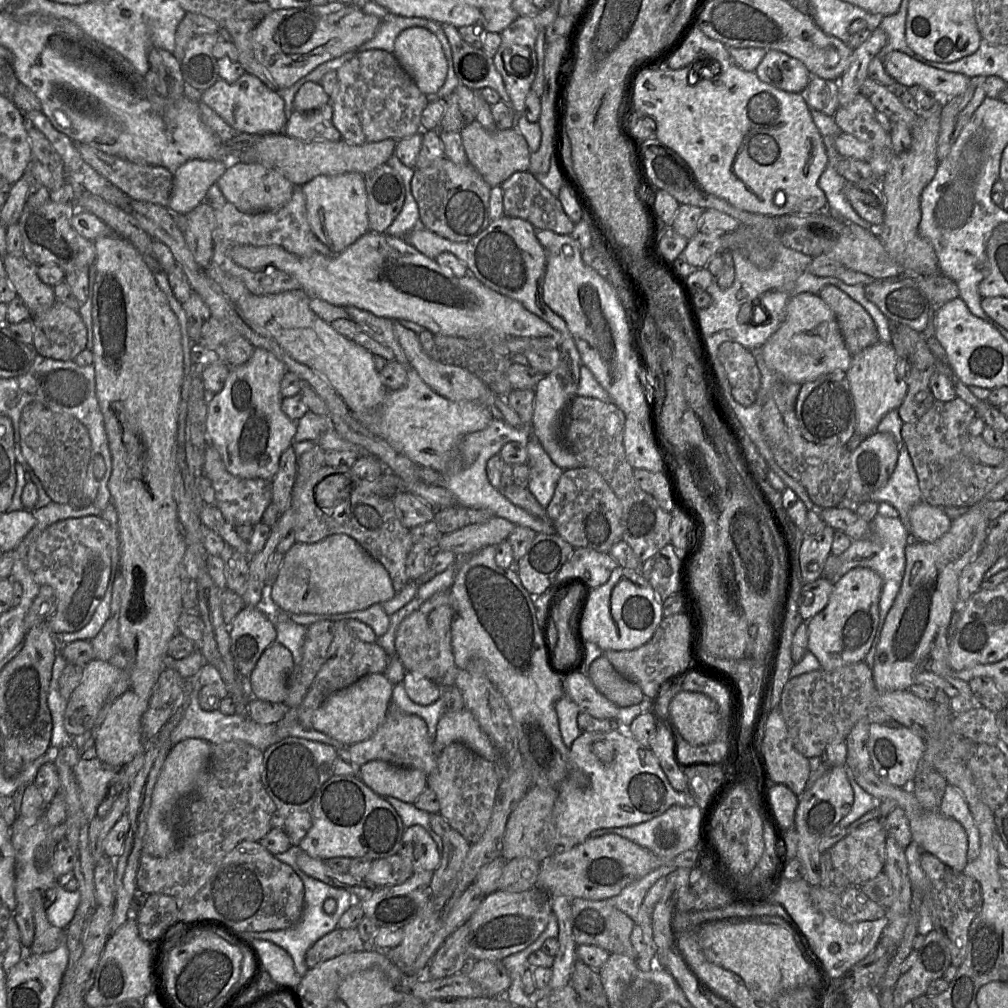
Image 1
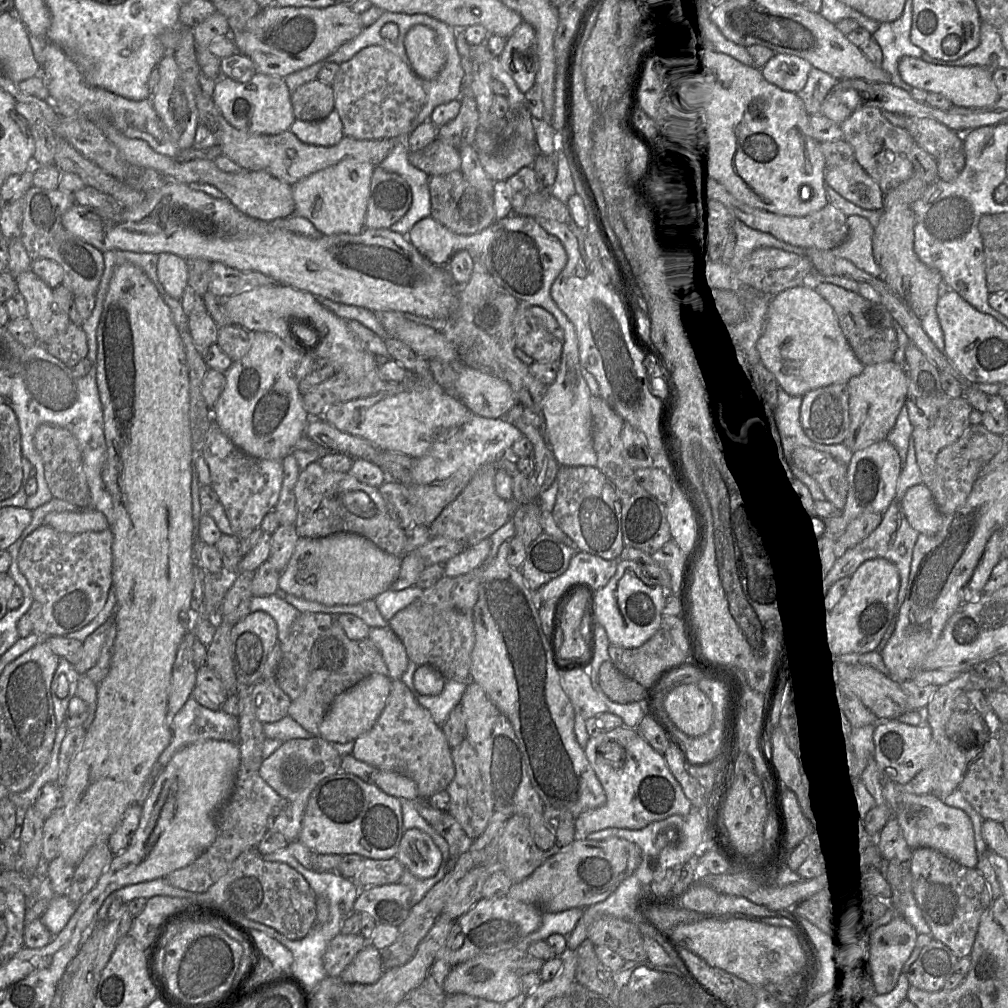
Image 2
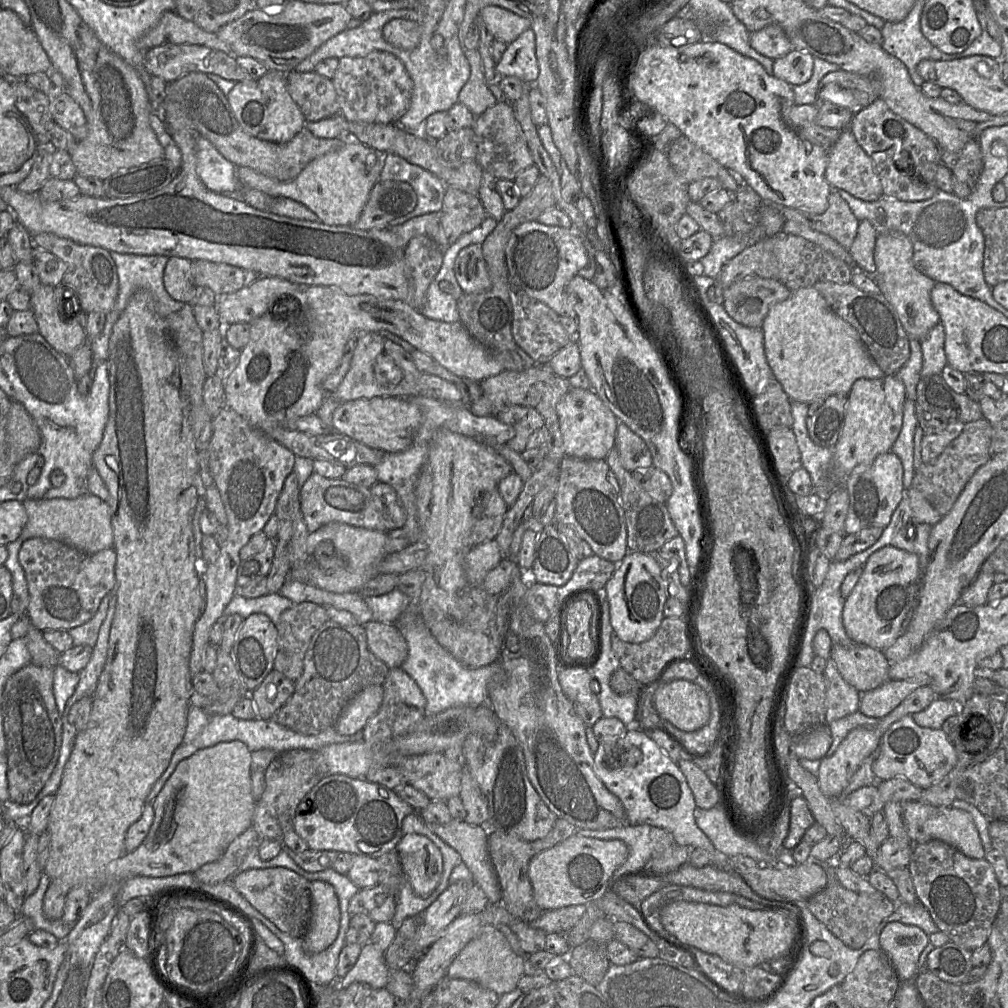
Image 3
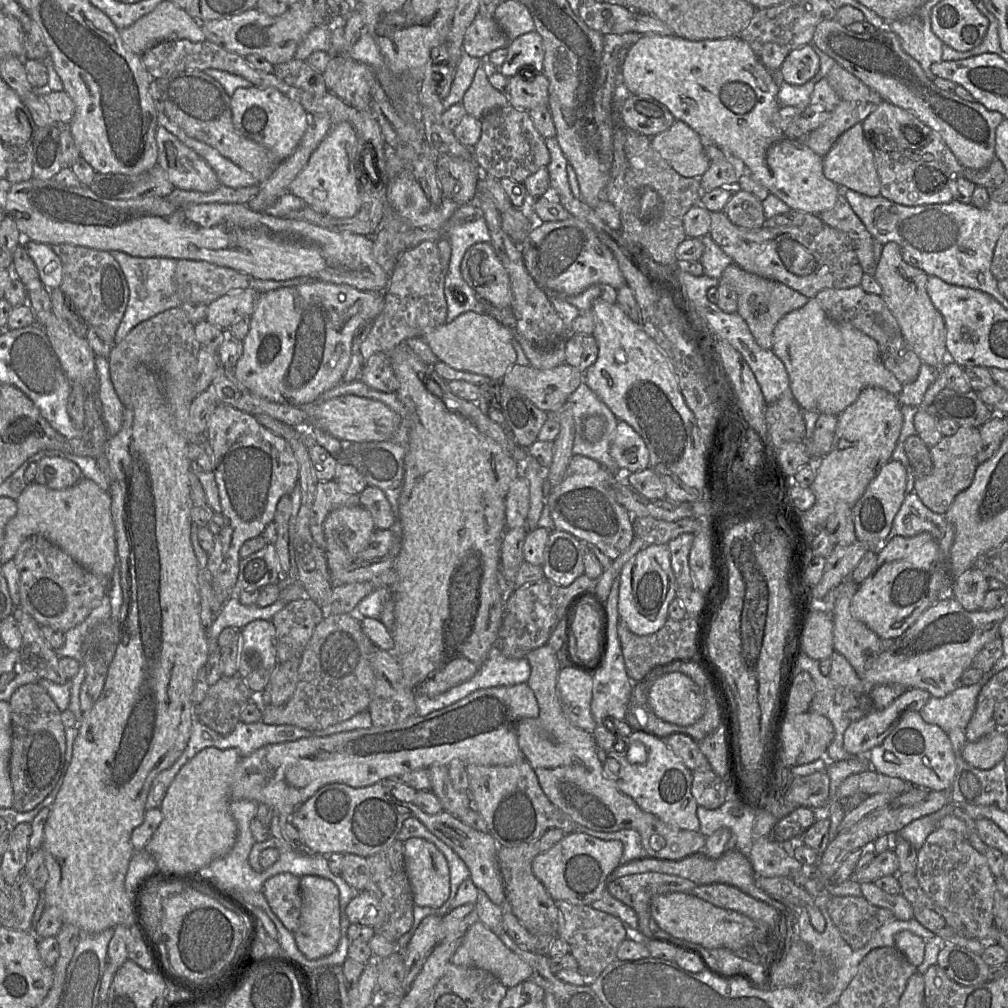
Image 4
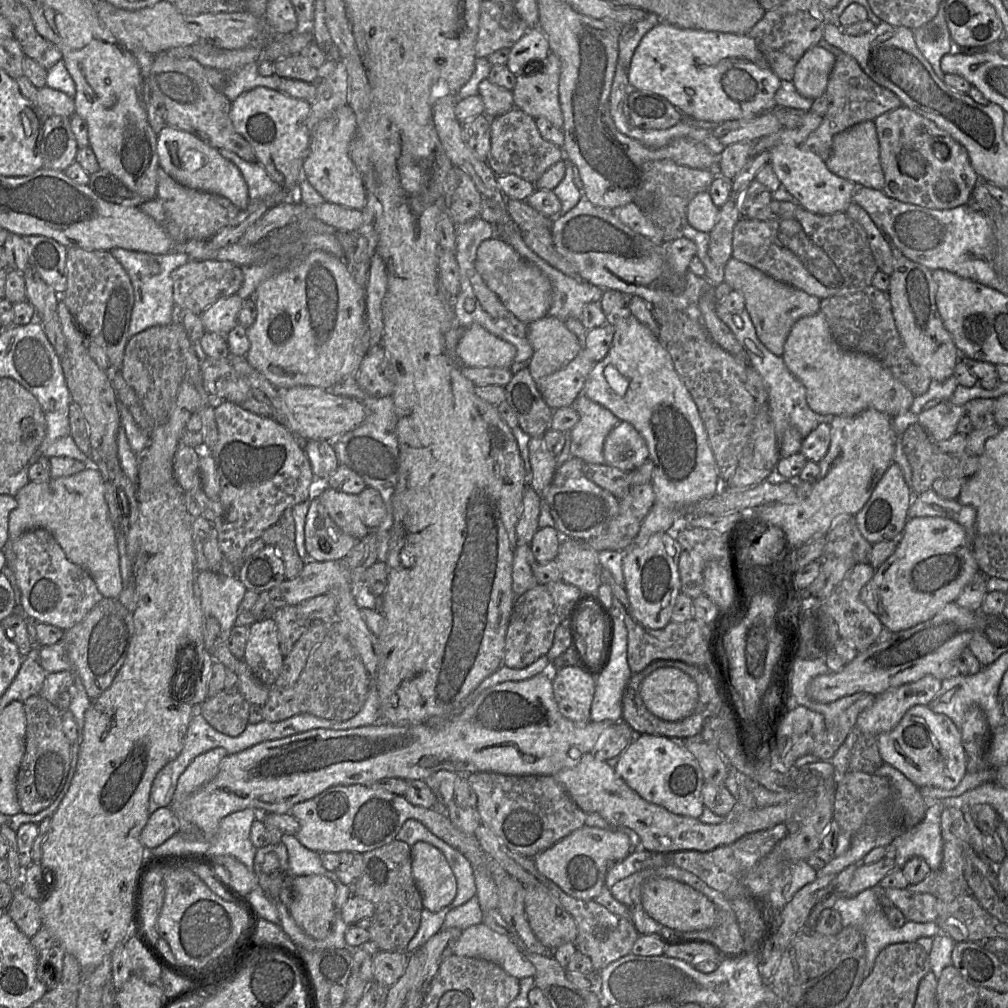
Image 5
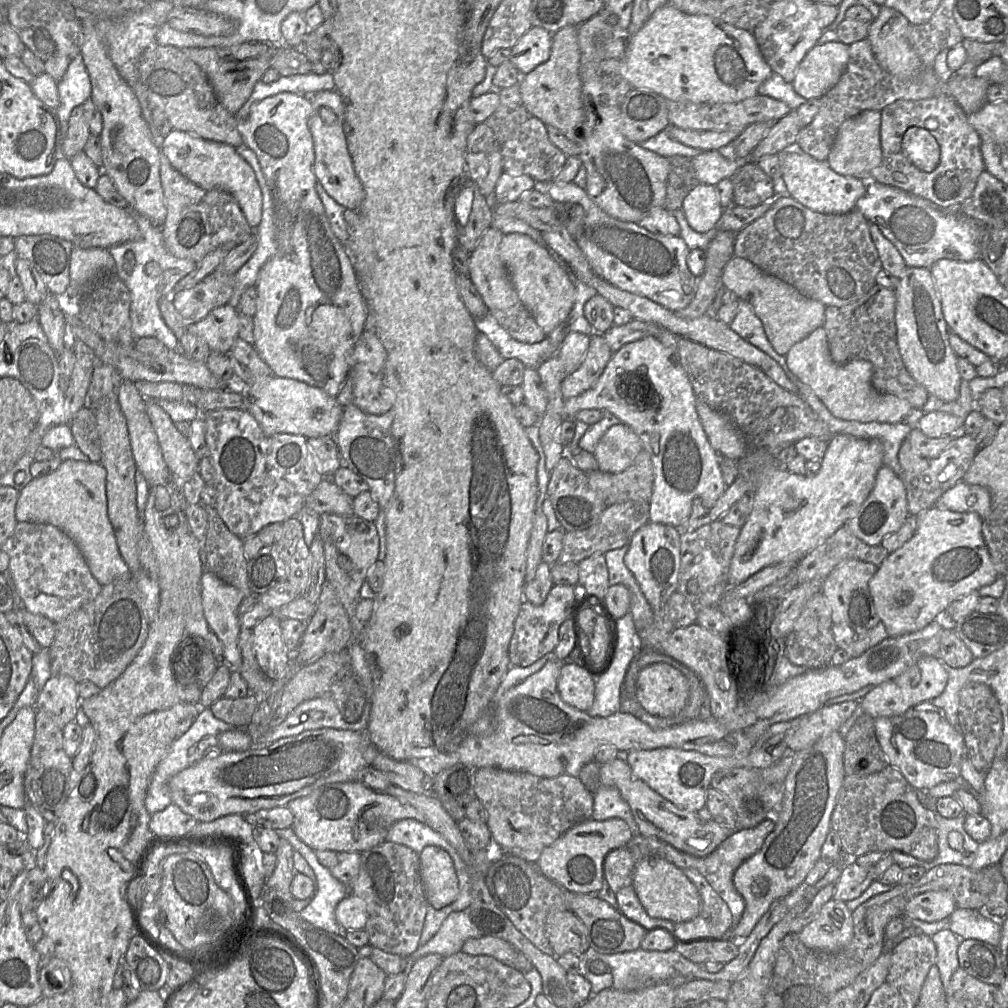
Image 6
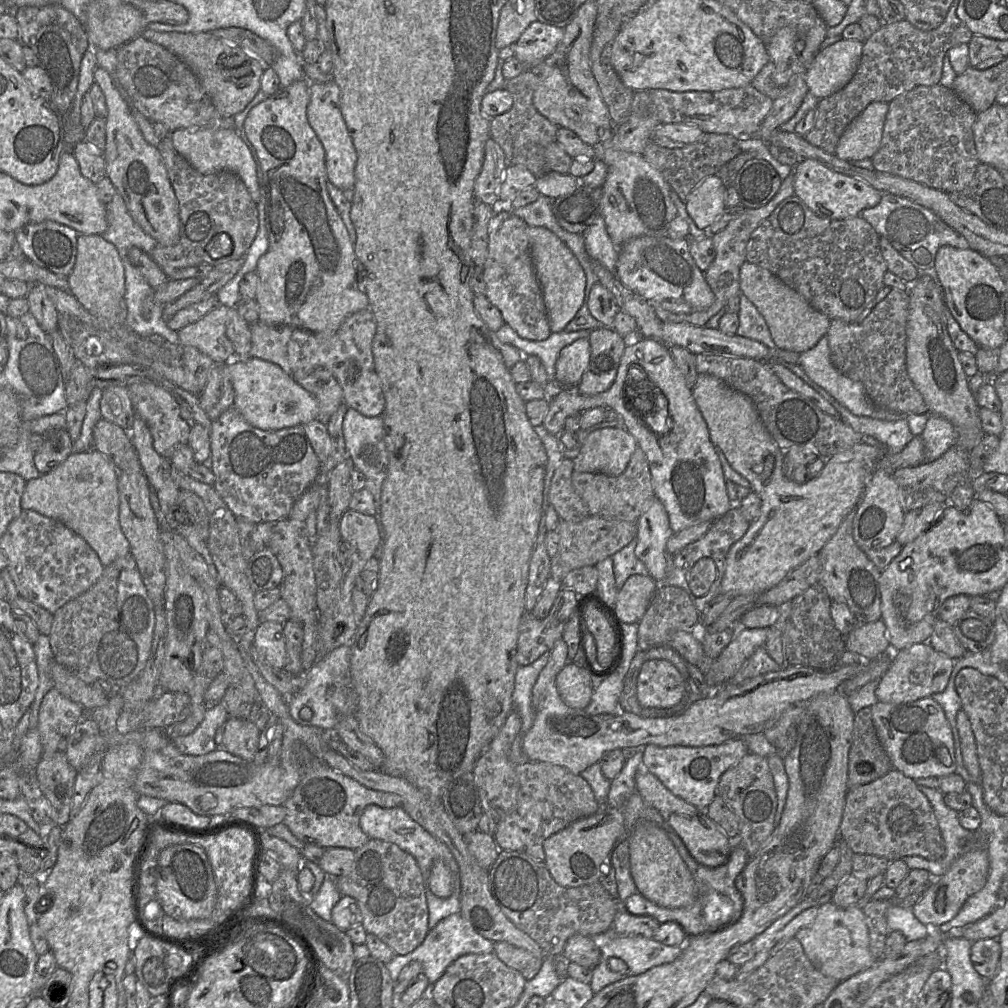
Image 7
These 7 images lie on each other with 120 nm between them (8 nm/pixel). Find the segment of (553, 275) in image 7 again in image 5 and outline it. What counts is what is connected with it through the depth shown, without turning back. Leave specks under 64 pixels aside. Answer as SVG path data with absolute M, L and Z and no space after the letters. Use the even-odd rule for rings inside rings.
M499 238L483 241L476 253L474 268L487 287L521 322L529 324L548 315L552 301L552 285L534 264L522 258L514 248Z

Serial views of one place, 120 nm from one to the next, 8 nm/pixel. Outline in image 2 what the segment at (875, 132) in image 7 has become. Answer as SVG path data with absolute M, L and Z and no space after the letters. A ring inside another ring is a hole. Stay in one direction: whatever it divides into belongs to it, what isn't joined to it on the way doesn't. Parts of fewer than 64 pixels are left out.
M856 159L828 167L825 182L843 198L863 209L882 210L884 207L884 192Z

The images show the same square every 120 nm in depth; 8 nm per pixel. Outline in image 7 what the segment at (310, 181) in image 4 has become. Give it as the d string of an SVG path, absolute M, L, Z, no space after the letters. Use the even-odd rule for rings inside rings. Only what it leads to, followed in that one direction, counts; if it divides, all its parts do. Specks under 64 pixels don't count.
M332 79L325 83L310 83L307 118L325 150L327 178L341 191L354 188L357 153L340 107L340 90Z

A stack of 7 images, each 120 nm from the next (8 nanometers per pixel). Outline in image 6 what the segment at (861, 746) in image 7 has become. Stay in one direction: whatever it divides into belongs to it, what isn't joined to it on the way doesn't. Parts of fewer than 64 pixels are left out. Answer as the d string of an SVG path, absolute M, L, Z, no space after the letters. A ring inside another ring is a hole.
M862 713L845 737L845 775L864 777L887 766L889 763L876 738L874 718Z

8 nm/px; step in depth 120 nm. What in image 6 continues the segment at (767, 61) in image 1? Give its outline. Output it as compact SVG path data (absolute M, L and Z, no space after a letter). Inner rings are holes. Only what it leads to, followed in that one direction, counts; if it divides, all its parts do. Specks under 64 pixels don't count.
M840 41L816 44L796 70L795 92L807 101L820 99L838 82L848 60L848 45Z

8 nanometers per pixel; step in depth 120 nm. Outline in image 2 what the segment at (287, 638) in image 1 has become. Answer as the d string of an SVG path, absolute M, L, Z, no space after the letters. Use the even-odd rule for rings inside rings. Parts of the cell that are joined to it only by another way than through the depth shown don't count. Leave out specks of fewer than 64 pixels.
M278 594L252 597L250 612L263 611L269 614L277 625L278 642L282 643L289 635L289 630L300 612L287 603Z

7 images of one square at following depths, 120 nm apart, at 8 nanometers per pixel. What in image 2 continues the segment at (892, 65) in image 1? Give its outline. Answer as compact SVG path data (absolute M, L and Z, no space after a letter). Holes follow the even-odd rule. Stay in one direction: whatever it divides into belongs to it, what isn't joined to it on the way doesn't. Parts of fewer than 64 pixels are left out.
M904 56L899 60L898 70L902 80L907 84L928 92L943 94L954 106L987 107L1002 97L993 81L994 69L990 67L936 65L922 58Z

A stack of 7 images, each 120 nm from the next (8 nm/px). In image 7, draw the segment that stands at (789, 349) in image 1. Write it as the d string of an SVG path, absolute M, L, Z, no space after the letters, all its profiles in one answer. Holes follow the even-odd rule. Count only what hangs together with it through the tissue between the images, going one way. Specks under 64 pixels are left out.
M827 334L814 347L800 353L798 365L801 366L813 382L825 389L836 401L854 415L867 416L885 421L893 421L899 416L904 416L874 404L867 396L864 385L861 382L850 379L836 369L830 359Z

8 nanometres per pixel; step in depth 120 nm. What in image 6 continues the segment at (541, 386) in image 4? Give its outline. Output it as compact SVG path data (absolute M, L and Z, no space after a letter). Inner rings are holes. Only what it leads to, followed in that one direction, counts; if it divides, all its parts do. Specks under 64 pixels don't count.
M597 332L590 334L588 349L581 365L566 375L561 382L564 400L591 388L602 374L612 354L602 334Z

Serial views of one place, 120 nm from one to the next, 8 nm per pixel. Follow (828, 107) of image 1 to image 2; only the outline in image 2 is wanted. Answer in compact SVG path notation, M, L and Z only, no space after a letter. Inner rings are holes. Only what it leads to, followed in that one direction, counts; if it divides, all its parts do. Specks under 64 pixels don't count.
M811 68L804 88L797 93L809 115L821 113L823 101L837 83L838 79L830 74Z

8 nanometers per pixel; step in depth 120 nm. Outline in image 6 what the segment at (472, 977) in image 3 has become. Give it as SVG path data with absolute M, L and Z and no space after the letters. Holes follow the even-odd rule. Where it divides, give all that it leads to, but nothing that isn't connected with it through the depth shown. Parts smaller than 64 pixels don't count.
M489 935L470 938L465 941L461 951L469 955L486 955L494 957L504 964L522 972L529 972L533 965L531 960L509 942Z

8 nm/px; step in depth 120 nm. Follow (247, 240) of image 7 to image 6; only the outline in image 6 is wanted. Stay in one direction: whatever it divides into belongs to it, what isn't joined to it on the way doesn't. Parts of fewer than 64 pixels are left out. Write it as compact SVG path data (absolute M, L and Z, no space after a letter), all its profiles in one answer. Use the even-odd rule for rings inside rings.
M160 150L160 179L167 208L162 234L167 250L175 257L200 262L208 253L221 246L235 247L245 242L255 231L247 222L236 198L221 189L205 190L200 188L176 170Z

